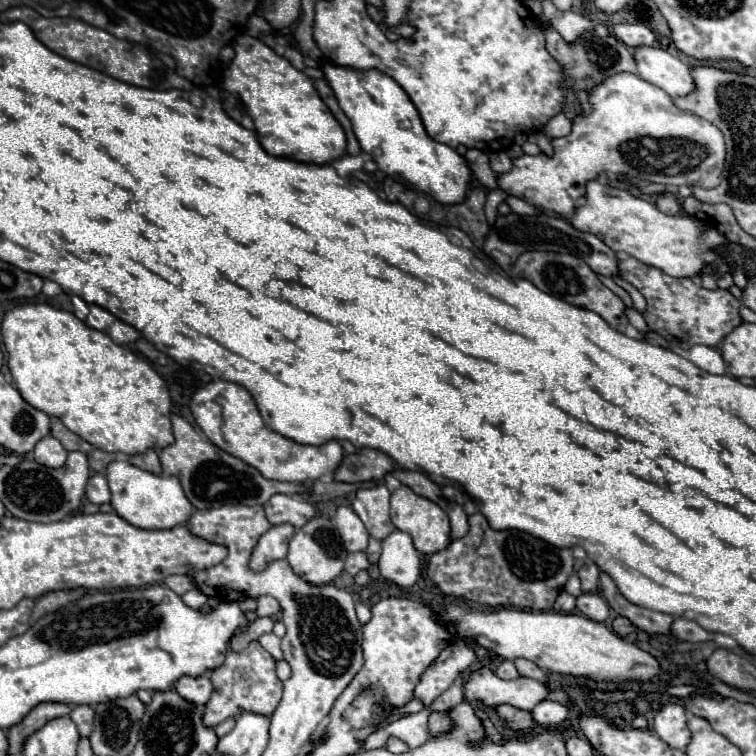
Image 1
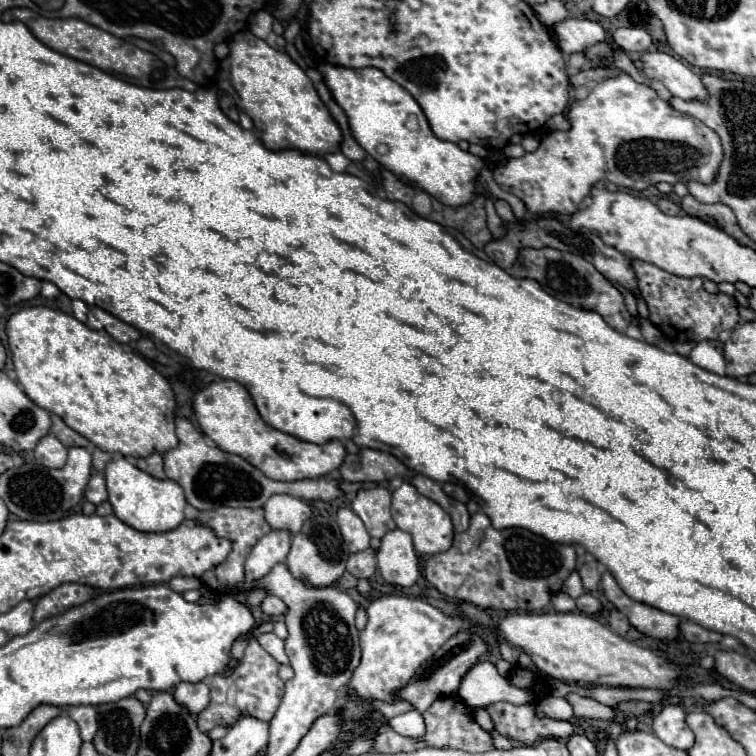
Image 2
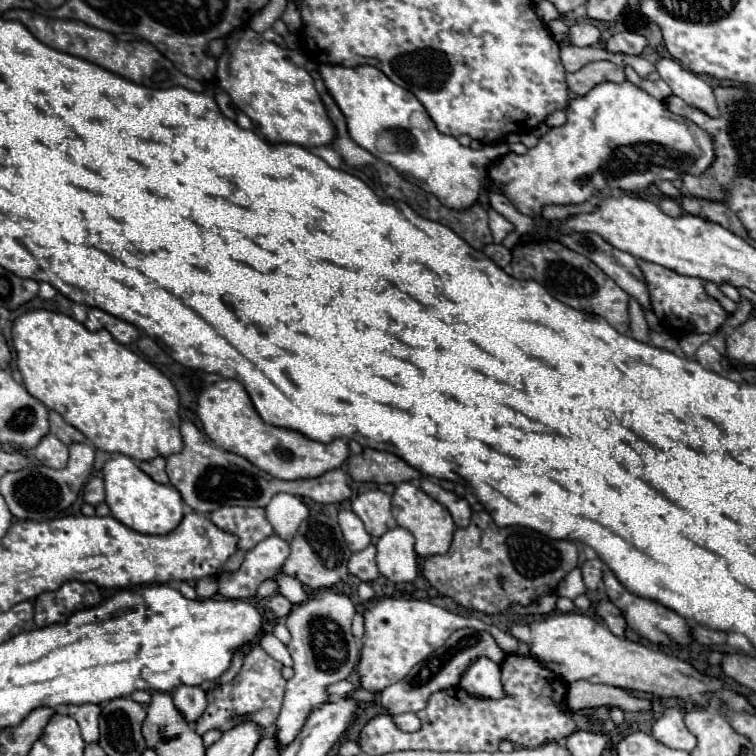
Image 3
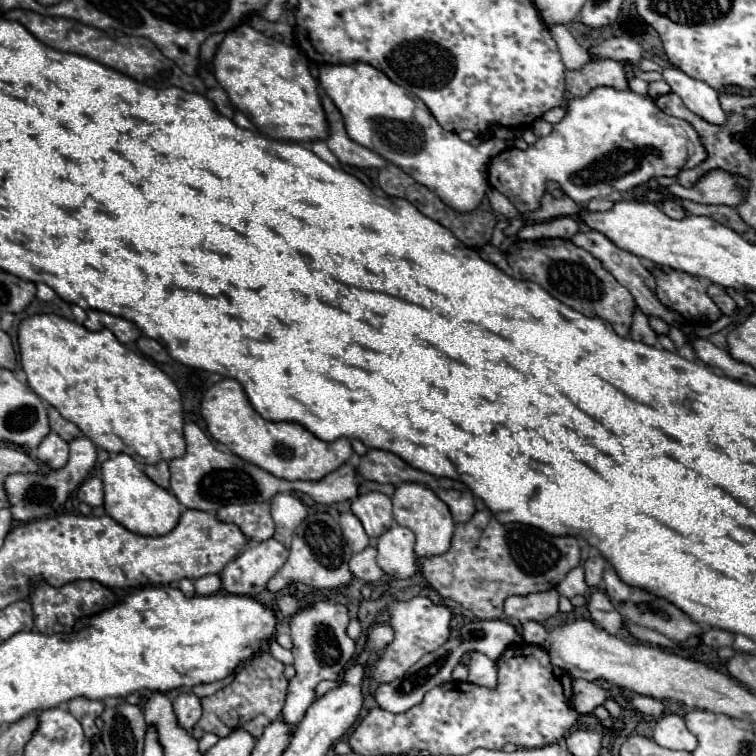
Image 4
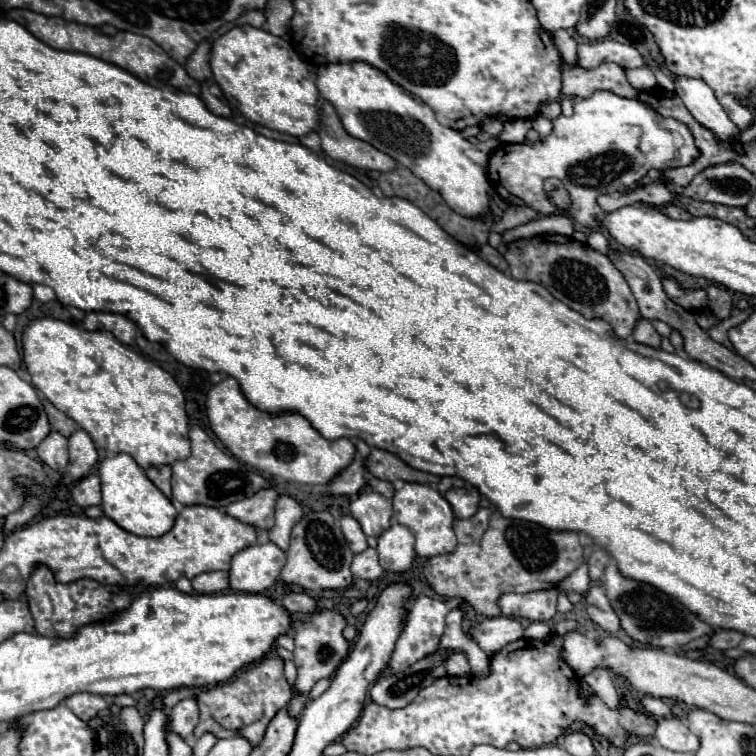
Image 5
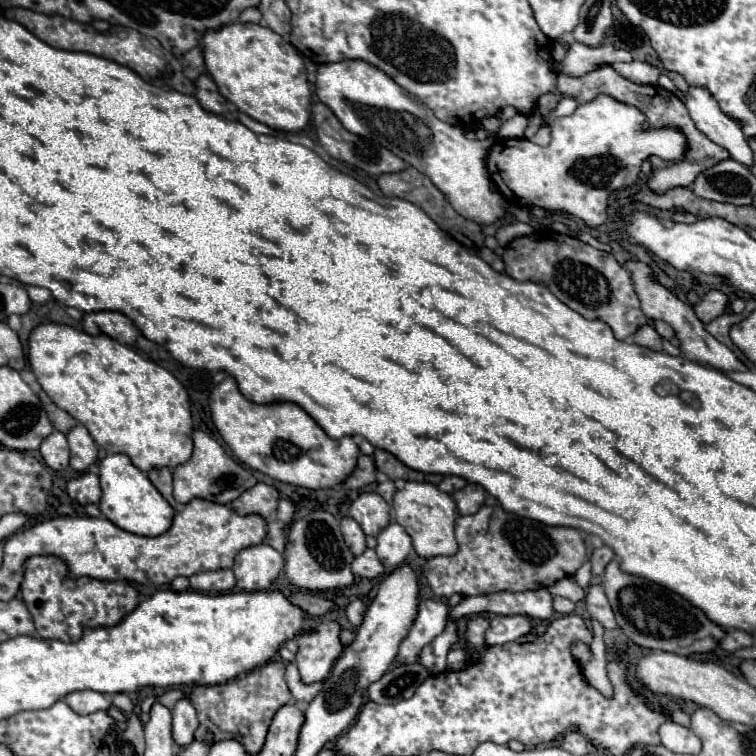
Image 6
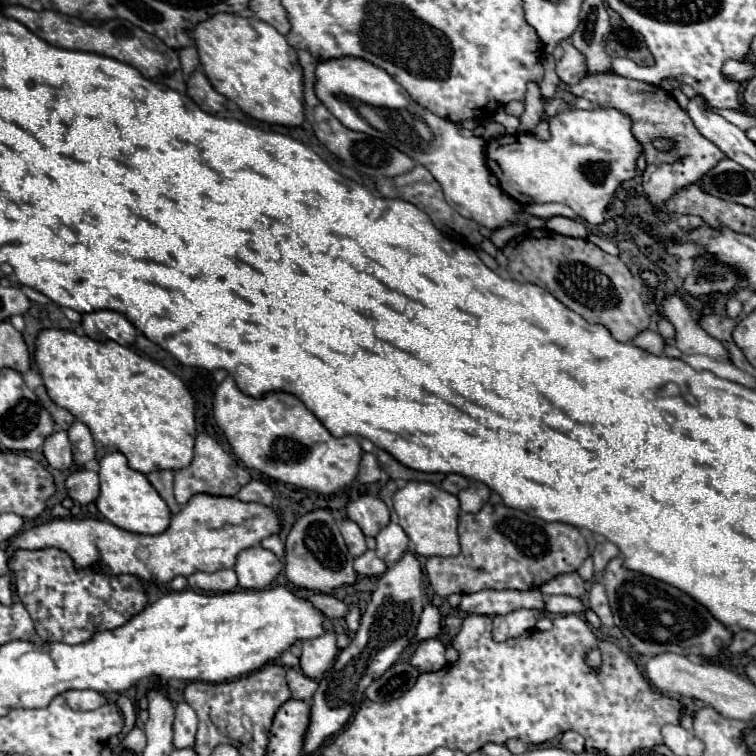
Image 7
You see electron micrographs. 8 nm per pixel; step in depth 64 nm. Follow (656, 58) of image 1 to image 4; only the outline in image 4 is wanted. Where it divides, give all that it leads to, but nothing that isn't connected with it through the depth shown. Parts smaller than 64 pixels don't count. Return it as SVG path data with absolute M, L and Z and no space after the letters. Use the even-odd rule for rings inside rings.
M666 66L662 70L662 76L670 84L672 92L678 94L682 98L682 102L686 104L686 108L690 108L694 114L698 114L700 118L704 118L712 124L726 122L726 114L718 102L718 92L712 86L680 72L674 66Z

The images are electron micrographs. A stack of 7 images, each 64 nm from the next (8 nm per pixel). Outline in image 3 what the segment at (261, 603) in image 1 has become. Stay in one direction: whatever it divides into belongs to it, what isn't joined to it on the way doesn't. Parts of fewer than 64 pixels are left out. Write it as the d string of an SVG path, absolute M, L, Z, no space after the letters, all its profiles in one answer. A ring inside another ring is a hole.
M274 594L274 596L270 598L270 602L268 602L268 608L270 608L278 618L284 618L284 616L288 616L288 612L292 610L292 604L290 604L284 596Z

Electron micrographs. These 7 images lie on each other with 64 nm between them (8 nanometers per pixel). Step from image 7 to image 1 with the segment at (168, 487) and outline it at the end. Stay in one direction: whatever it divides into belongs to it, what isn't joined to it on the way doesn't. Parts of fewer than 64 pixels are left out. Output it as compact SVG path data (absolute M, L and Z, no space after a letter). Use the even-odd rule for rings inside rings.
M146 450L144 454L130 456L130 462L142 470L148 470L152 474L160 474L160 460L158 460L158 454L154 450Z

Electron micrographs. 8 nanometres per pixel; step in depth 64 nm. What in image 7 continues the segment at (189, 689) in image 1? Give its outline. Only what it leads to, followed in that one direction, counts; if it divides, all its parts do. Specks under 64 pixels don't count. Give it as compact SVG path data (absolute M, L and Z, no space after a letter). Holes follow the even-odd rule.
M184 700L176 704L176 718L174 718L174 746L176 748L190 748L194 746L194 736L198 728L196 712Z

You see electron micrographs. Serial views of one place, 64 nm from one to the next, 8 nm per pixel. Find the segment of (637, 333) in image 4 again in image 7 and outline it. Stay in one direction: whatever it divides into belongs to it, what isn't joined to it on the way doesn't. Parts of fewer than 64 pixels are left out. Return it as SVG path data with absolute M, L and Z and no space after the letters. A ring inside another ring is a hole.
M652 330L640 332L640 334L632 340L632 344L638 346L638 348L648 350L648 352L652 352L652 354L662 354L662 350L664 350L664 340L662 340L662 336L660 336L658 332L652 332Z

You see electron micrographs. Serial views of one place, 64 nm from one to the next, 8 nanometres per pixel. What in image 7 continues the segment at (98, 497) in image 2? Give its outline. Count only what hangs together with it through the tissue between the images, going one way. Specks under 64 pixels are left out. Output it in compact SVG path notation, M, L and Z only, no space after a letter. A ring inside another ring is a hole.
M80 468L80 470L72 472L72 474L66 478L66 490L68 490L68 496L70 496L74 502L90 504L90 502L94 502L94 500L98 498L98 494L100 494L98 474Z

